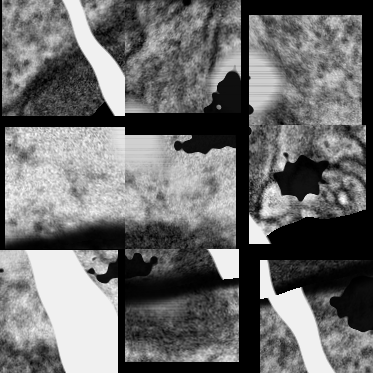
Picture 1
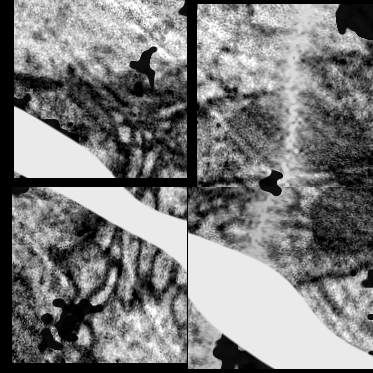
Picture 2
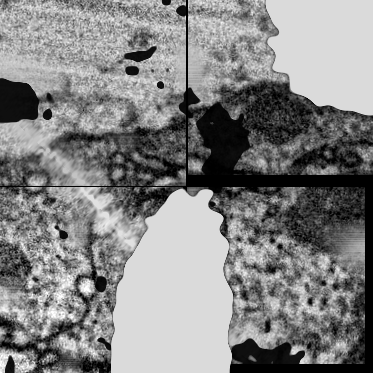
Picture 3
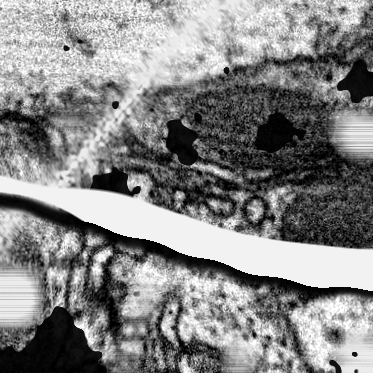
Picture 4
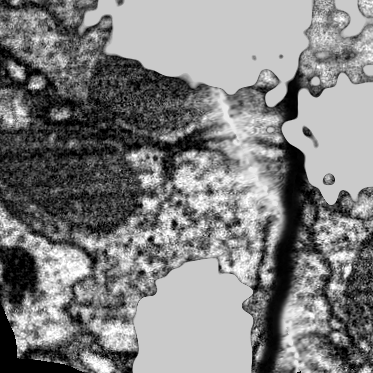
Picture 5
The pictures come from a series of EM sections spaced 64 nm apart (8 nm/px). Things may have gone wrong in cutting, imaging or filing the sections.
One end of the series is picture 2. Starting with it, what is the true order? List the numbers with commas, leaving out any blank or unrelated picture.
2, 4, 5, 1, 3

